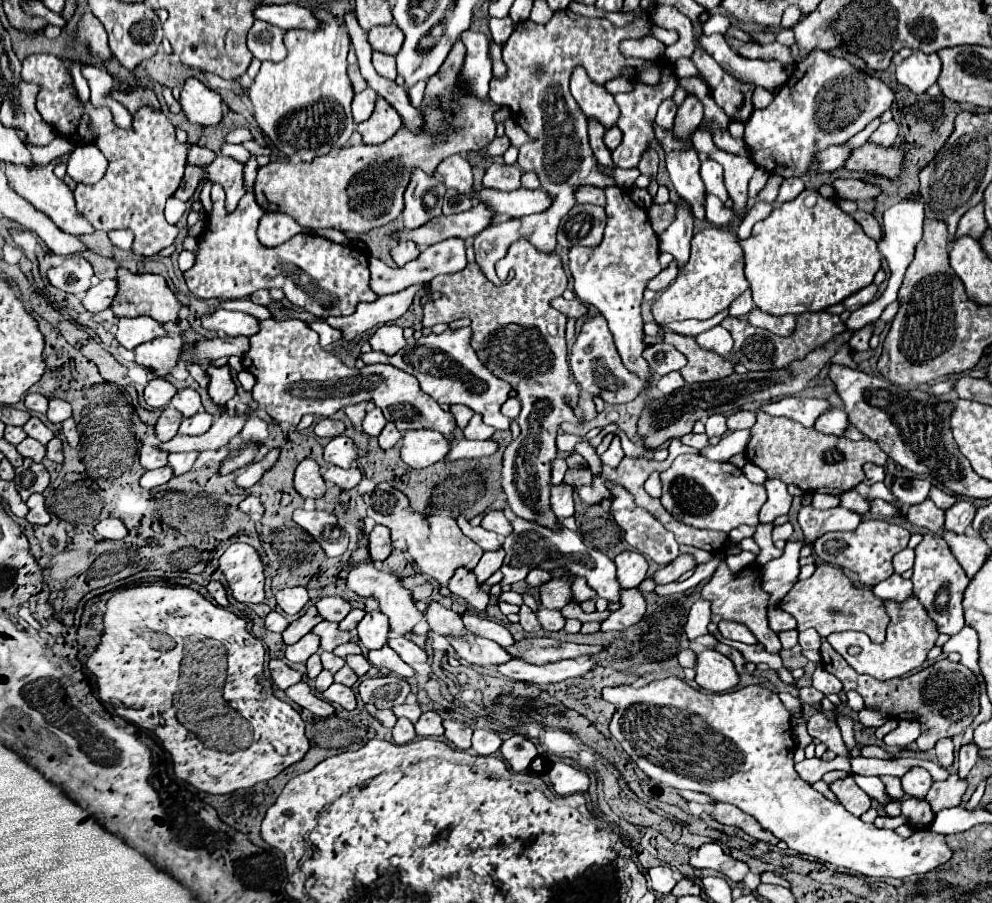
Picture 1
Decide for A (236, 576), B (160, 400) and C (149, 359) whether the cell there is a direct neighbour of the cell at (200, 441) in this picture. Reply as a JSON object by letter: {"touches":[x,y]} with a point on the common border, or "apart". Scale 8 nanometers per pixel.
{"A":"apart","B":"apart","C":"apart"}

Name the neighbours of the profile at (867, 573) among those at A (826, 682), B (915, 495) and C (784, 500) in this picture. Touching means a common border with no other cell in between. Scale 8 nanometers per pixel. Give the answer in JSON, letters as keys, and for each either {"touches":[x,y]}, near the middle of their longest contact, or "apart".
{"A":"apart","B":"apart","C":"apart"}

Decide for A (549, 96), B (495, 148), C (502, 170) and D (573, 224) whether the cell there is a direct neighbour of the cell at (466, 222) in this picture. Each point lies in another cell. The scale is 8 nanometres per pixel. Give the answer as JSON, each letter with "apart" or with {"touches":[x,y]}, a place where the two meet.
{"A":{"touches":[482,230]},"B":"apart","C":"apart","D":"apart"}

